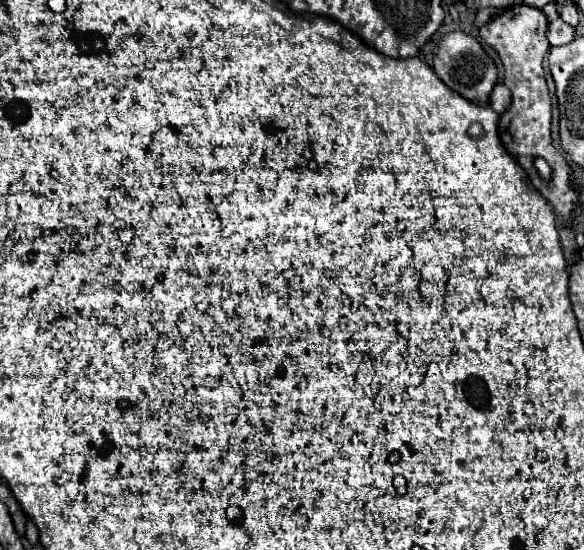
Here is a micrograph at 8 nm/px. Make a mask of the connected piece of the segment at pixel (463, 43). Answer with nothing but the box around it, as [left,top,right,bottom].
[432,32,498,102]

